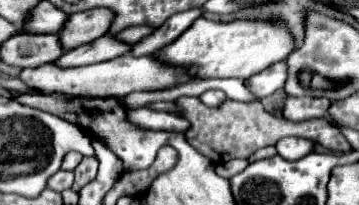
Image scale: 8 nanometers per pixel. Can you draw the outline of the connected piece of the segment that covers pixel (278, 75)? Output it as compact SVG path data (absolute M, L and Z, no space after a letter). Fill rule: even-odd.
M276 62L274 66L268 66L268 70L262 70L254 74L254 78L248 78L248 90L256 98L266 98L280 90L286 82L286 62Z

